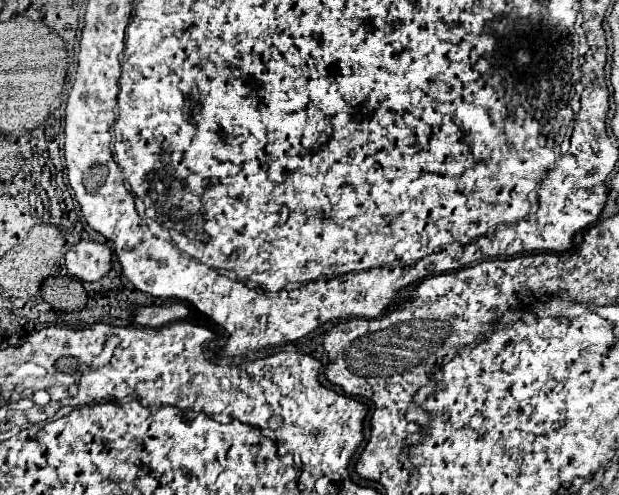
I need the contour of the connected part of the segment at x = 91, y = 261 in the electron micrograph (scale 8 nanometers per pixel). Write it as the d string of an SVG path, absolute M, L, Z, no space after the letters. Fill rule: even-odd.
M91 239L77 241L65 253L65 267L81 281L99 281L111 269L111 249Z

